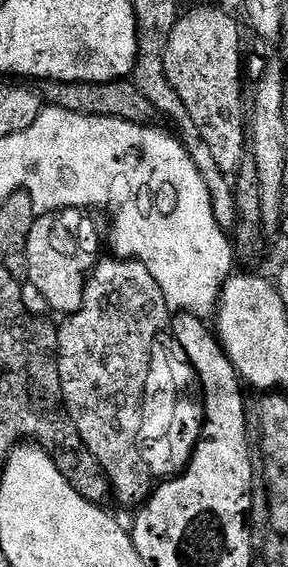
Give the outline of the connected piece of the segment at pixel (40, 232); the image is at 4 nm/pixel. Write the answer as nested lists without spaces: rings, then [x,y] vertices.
[[[83,209],[64,212],[44,212],[36,219],[30,231],[29,243],[26,244],[26,254],[29,256],[29,283],[44,297],[44,302],[52,310],[57,310],[60,316],[74,316],[84,306],[84,290],[88,279],[98,265],[100,254],[100,234],[96,226],[87,218]]]

